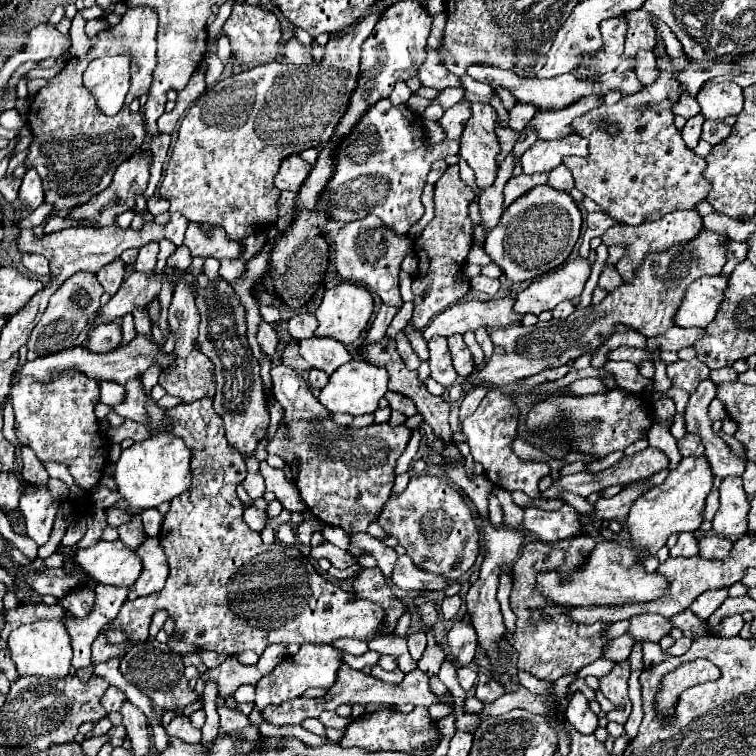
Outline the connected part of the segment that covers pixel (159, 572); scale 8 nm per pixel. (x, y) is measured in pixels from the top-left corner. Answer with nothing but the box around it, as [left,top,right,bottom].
[135,538,169,596]

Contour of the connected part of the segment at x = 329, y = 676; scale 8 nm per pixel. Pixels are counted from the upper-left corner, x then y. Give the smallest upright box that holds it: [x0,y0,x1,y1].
[255,644,343,710]

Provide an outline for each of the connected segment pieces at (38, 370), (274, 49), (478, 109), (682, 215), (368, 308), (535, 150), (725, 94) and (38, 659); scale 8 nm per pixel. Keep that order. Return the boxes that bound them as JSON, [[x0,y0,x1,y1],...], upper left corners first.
[[13,336,173,384],[223,2,281,64],[459,102,499,190],[601,210,703,282],[315,282,373,344],[521,134,587,174],[697,82,743,120],[7,622,71,678]]

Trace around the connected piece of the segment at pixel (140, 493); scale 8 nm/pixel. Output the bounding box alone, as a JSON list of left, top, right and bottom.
[113,434,191,510]

